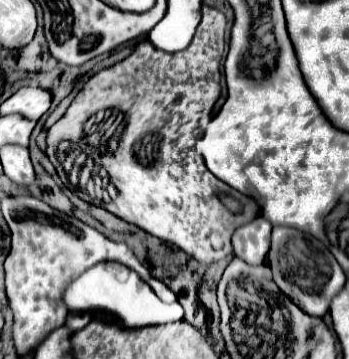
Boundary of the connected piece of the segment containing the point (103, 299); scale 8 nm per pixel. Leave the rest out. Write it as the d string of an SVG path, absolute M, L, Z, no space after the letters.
M115 261L97 263L91 269L87 269L79 279L75 279L75 283L71 283L65 291L65 303L69 311L111 311L127 321L131 319L133 329L165 325L183 319L183 307L179 303L163 303L133 269Z

